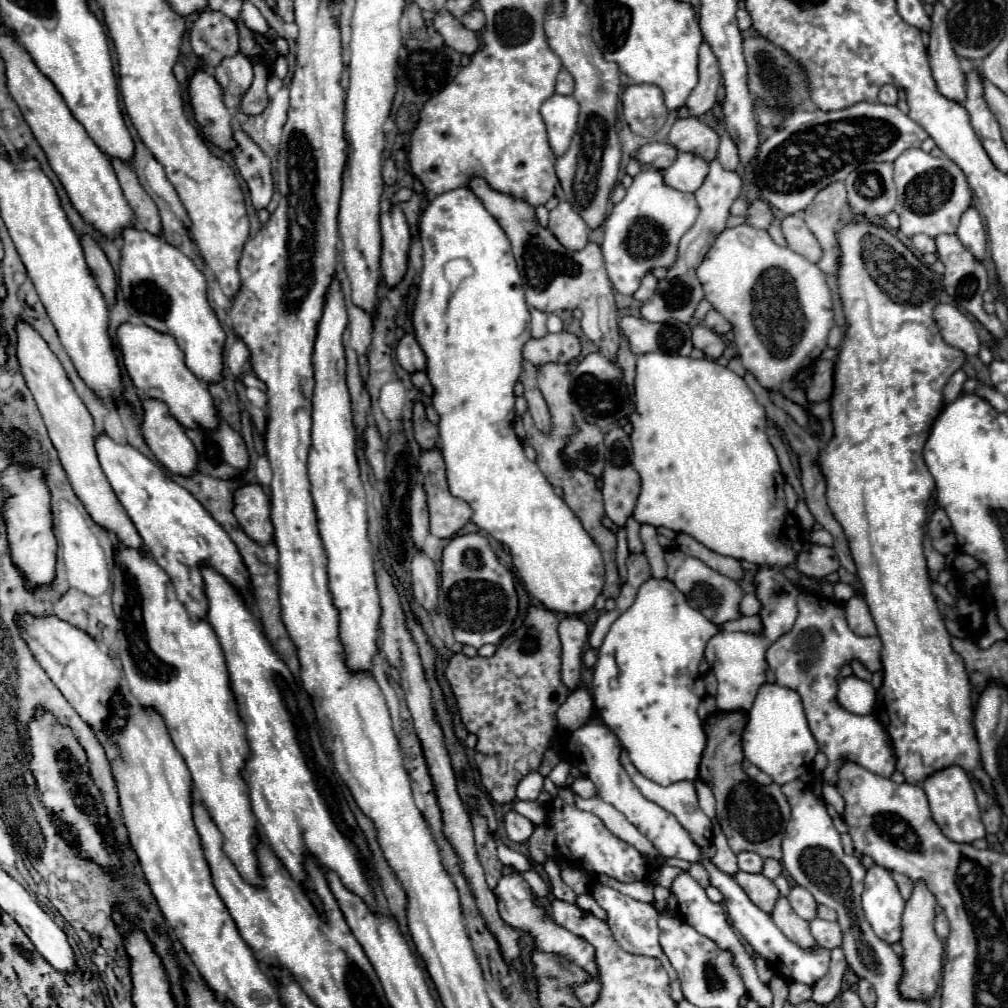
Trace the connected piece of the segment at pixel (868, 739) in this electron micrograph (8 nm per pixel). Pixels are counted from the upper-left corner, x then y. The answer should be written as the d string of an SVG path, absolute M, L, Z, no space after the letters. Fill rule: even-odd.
M801 592L797 596L797 610L799 610L799 616L795 620L795 626L787 634L783 634L767 650L767 664L769 664L769 670L775 674L775 680L777 680L779 686L791 688L801 696L801 702L803 702L803 708L805 708L807 720L809 720L809 728L811 728L815 740L819 742L819 750L825 752L825 756L829 760L827 768L823 772L823 778L827 782L835 784L837 782L837 772L845 762L855 762L855 764L867 768L873 774L889 778L895 772L895 762L897 760L895 760L895 752L893 752L887 730L881 726L881 722L875 716L851 714L837 702L837 688L839 688L837 680L839 680L839 672L845 664L849 664L853 660L859 660L869 672L881 672L881 668L883 668L881 666L881 640L877 636L863 638L863 636L853 634L847 626L843 606L827 600L825 596L819 596L819 594L815 596L811 592Z

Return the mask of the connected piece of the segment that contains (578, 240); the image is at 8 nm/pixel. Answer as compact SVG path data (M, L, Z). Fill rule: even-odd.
M559 202L549 212L549 230L567 250L583 250L587 244L589 228L567 202Z

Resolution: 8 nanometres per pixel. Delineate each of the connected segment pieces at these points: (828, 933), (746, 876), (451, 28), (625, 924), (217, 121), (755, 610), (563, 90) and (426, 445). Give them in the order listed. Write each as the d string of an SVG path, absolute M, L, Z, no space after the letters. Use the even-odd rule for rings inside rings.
M815 918L809 924L811 924L811 934L813 934L813 938L817 940L819 946L823 946L827 950L841 946L843 934L841 934L841 928L839 928L837 922L827 922L827 920Z
M737 872L735 880L753 900L753 904L757 904L767 914L773 912L775 902L779 900L779 890L773 880L765 878L763 874L749 874L749 872Z
M441 10L437 12L435 20L433 20L437 32L443 36L445 44L453 50L457 50L459 54L465 54L465 56L475 56L479 50L481 50L481 40L475 32L467 30L457 18L453 18L449 12Z
M599 882L593 884L591 896L597 900L597 904L599 904L603 910L607 910L607 916L609 916L607 924L609 924L609 928L611 928L615 940L623 946L623 950L627 950L627 952L631 952L631 954L655 956L655 958L661 960L661 964L663 964L663 968L667 970L669 980L671 980L671 998L673 998L675 1004L679 1004L679 1002L683 1000L683 992L681 992L681 986L679 986L677 972L671 968L667 956L665 956L663 950L659 948L659 926L657 926L659 914L657 914L657 910L655 910L655 906L653 906L653 904L645 904L645 902L637 902L637 900L633 900L633 898L629 898L629 896L617 892L617 890L613 890L613 888L607 888L607 886L599 884Z
M205 70L195 72L189 84L189 96L195 112L195 120L203 126L207 140L223 150L233 150L231 114L227 112L219 82Z
M745 594L745 598L741 600L741 612L745 616L755 616L761 612L761 602L755 594Z
M561 70L557 76L557 94L573 94L573 76L567 70Z
M417 402L415 410L413 410L413 428L415 428L415 440L419 442L421 450L433 450L433 448L437 448L437 438L439 438L437 426L433 426L427 420L425 408L423 408L421 402Z

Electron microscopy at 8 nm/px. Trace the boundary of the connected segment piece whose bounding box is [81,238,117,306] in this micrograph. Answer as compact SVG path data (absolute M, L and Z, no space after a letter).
M81 238L81 246L83 246L87 264L89 264L89 268L91 268L91 274L93 274L93 278L95 278L99 290L103 292L107 304L113 306L113 304L115 304L117 278L115 278L115 272L113 272L109 260L105 258L103 250L101 250L91 238Z

